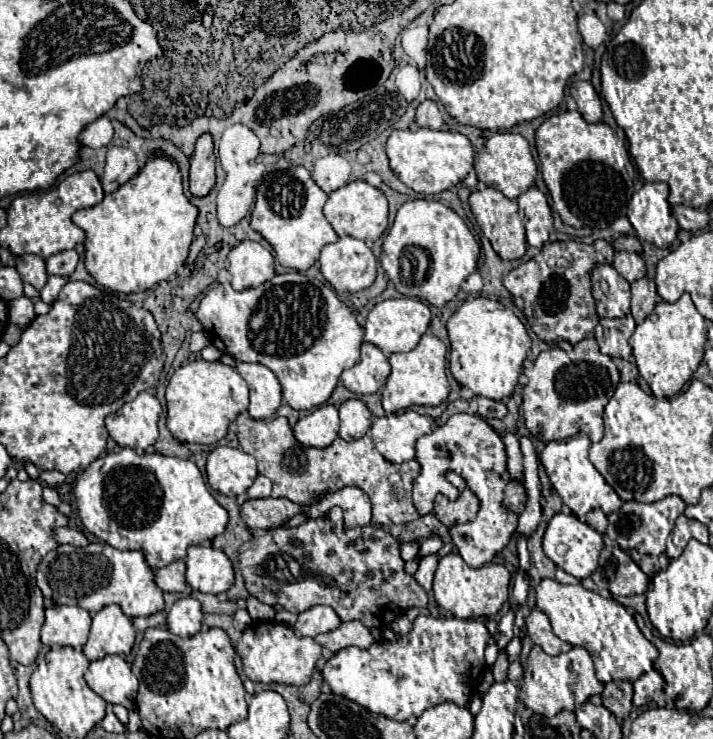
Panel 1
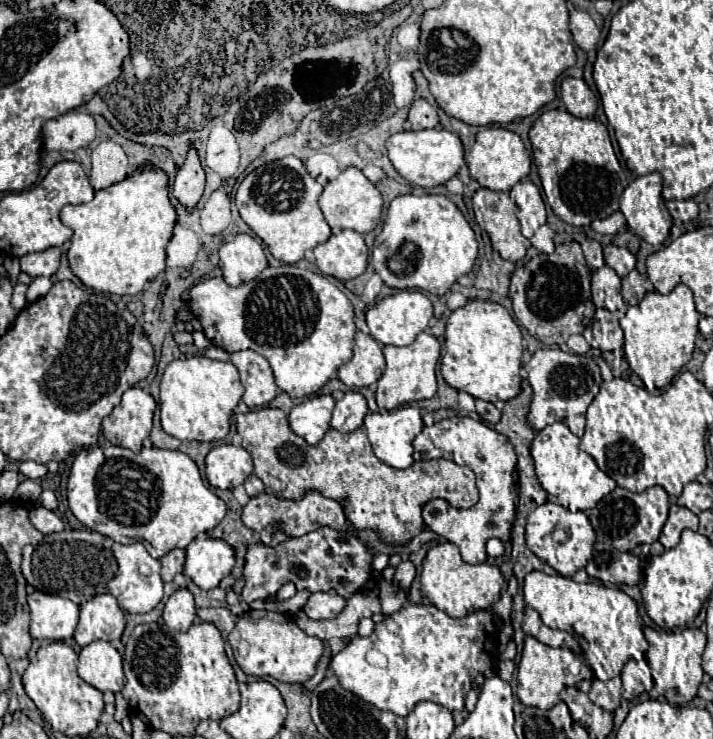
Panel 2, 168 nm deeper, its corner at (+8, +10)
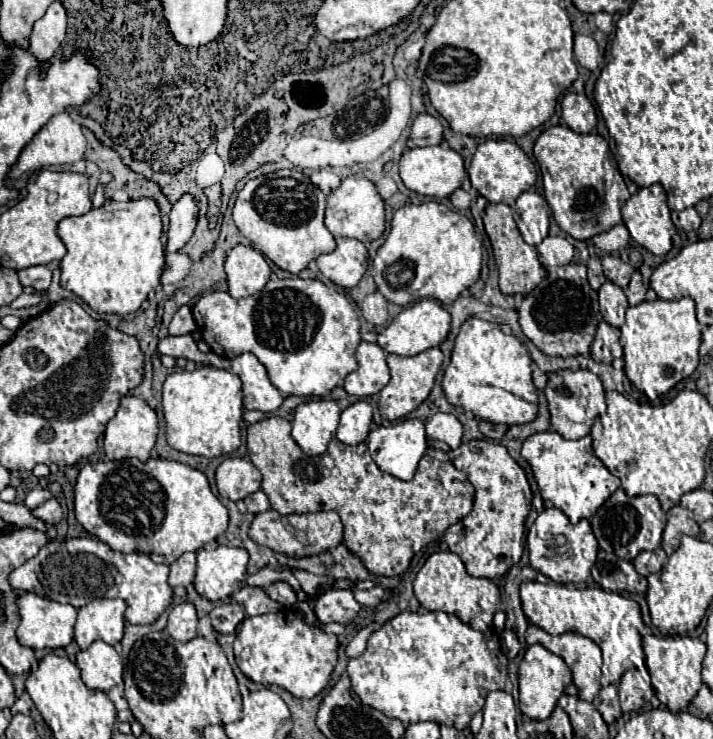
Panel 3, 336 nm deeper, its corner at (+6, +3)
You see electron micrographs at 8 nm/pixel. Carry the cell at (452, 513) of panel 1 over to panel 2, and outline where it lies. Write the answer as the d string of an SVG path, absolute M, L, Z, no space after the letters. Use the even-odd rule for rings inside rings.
M263 407L237 415L237 433L243 437L243 449L253 457L255 475L265 483L265 493L297 501L307 491L319 491L341 503L347 521L355 529L375 529L385 543L405 545L417 537L425 527L421 511L429 499L445 499L455 509L469 509L479 499L475 473L469 467L447 459L429 459L413 463L409 469L393 469L375 457L363 429L351 433L329 429L320 443L305 445L291 431L281 409Z

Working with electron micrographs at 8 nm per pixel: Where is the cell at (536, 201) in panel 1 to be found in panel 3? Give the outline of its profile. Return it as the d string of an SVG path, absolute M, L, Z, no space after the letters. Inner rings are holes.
M527 190L517 198L513 210L521 220L519 230L523 234L523 240L531 246L537 246L547 236L547 230L549 230L547 200L535 190Z

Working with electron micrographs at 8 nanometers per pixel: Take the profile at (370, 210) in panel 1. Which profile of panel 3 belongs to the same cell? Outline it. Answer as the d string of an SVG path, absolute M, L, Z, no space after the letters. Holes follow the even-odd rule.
M349 176L327 196L325 226L333 236L355 238L361 242L377 240L385 230L385 206L375 184L363 176Z

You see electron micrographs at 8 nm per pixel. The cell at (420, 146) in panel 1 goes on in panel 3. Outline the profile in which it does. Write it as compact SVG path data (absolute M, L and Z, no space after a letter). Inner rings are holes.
M445 144L437 146L425 146L425 148L409 148L403 152L399 160L399 172L403 184L421 194L421 196L433 196L433 198L447 198L451 196L463 182L465 176L465 166L463 166L463 156L455 150L451 150Z

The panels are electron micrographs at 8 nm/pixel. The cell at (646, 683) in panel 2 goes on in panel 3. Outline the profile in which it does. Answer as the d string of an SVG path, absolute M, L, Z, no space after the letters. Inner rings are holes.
M631 668L623 674L619 682L619 698L621 698L621 710L625 714L639 712L645 702L649 702L653 696L653 686L641 676L637 668Z

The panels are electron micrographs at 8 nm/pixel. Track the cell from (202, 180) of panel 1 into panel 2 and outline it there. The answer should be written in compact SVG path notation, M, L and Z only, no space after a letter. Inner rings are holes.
M191 149L173 183L173 197L191 213L205 189L205 173L201 169L197 151Z

